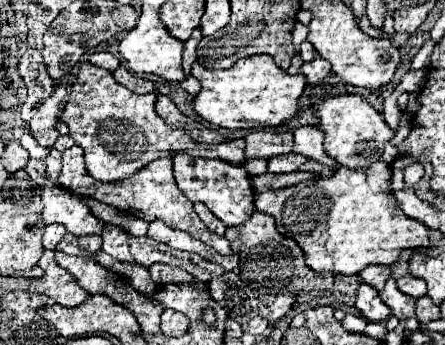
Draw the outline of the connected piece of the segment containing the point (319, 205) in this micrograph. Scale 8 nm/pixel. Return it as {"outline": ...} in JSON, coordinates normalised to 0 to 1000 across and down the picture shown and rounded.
{"outline":[[[843,470],[816,493],[780,493],[766,481],[744,516],[676,528],[627,551],[600,551],[573,568],[582,614],[604,620],[622,643],[622,667],[636,684],[654,684],[685,730],[690,771],[708,788],[757,788],[757,794],[807,794],[820,771],[856,759],[883,765],[901,725],[964,713],[964,667],[942,638],[915,632],[892,597],[879,557],[879,481],[870,470]]]}

